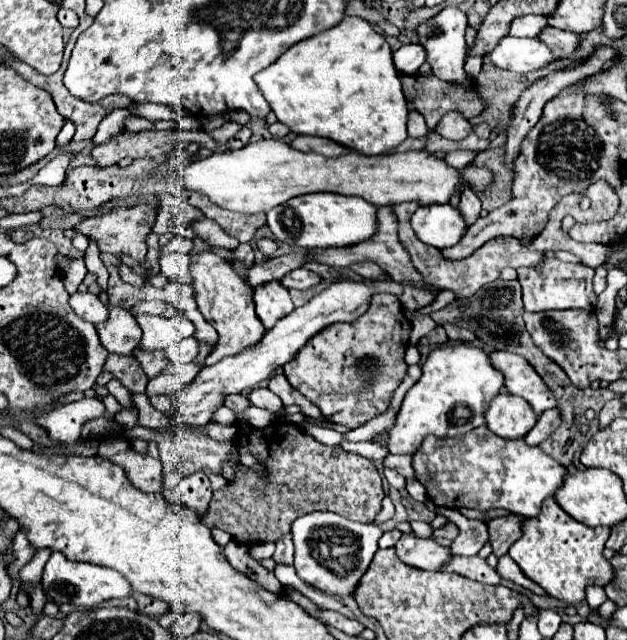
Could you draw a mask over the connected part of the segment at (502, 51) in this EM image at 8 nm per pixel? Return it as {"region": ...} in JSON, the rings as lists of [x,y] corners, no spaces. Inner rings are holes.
{"region":[[[502,37],[498,45],[488,53],[488,59],[500,67],[514,73],[528,73],[534,69],[544,67],[554,59],[550,49],[538,39],[516,39],[516,37]]]}

